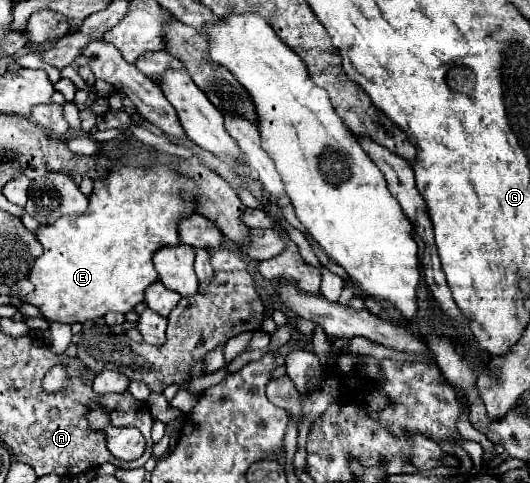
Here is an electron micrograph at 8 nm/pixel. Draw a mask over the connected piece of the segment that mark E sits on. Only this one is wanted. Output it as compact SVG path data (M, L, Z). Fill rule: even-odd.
M132 144L126 148L126 156L134 156L132 166L122 166L110 170L108 176L94 180L94 190L90 194L90 206L80 216L60 218L52 226L40 226L38 240L44 246L44 254L38 256L30 270L30 280L34 282L36 290L32 296L26 296L24 302L34 304L40 308L46 320L56 322L88 322L98 320L106 312L130 312L136 304L144 300L144 290L158 280L156 268L152 264L152 256L156 250L164 246L178 246L182 244L178 226L184 218L196 212L196 200L186 200L180 196L180 190L194 192L194 180L176 172L176 168L162 164L162 166L138 166L146 158L156 158L158 152L146 144Z

